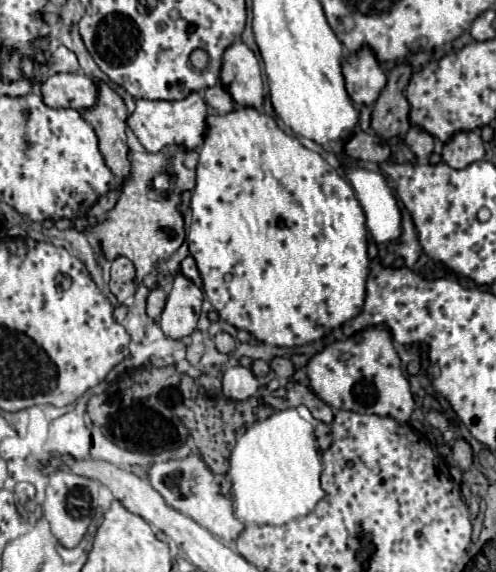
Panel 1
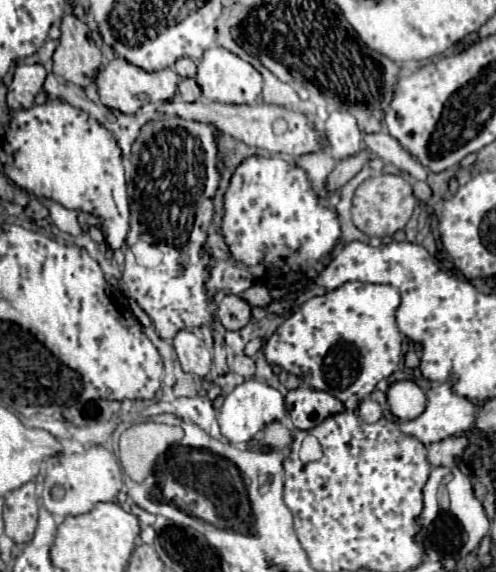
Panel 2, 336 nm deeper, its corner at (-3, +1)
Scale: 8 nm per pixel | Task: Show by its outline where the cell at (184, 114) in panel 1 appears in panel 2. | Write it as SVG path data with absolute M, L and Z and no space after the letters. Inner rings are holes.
M112 58L94 76L94 84L96 84L96 90L98 90L100 102L104 106L118 108L124 114L134 114L144 102L156 104L156 102L170 100L176 92L178 80L180 80L180 76L174 74L172 68L164 68L164 70L158 70L158 72L146 72L140 66L134 66L134 64L126 62L124 58Z

